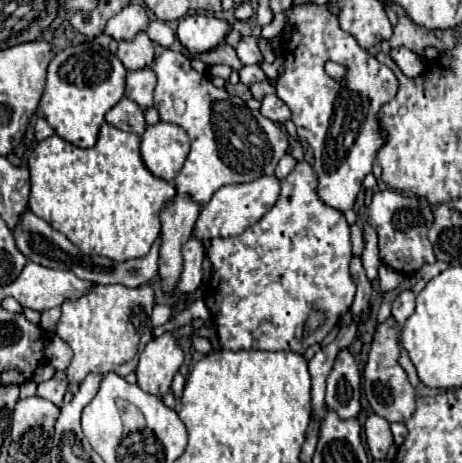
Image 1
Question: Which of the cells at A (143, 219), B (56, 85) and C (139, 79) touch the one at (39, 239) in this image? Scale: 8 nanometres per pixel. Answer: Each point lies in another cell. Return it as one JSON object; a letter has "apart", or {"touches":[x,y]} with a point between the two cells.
{"A":{"touches":[86,253]},"B":"apart","C":"apart"}

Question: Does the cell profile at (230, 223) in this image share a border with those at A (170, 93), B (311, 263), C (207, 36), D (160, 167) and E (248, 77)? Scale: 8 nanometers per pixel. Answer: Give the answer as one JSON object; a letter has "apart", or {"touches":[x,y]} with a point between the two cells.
{"A":{"touches":[237,183]},"B":{"touches":[257,220]},"C":"apart","D":"apart","E":"apart"}

